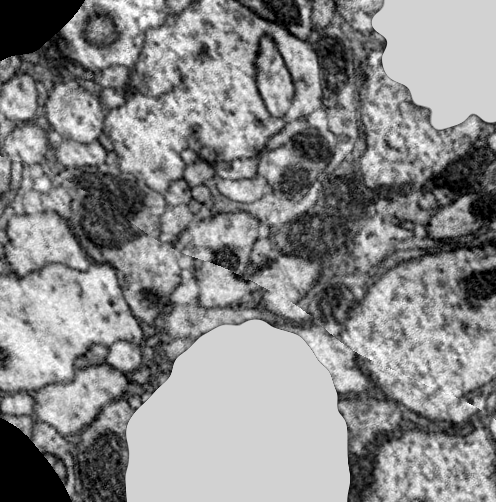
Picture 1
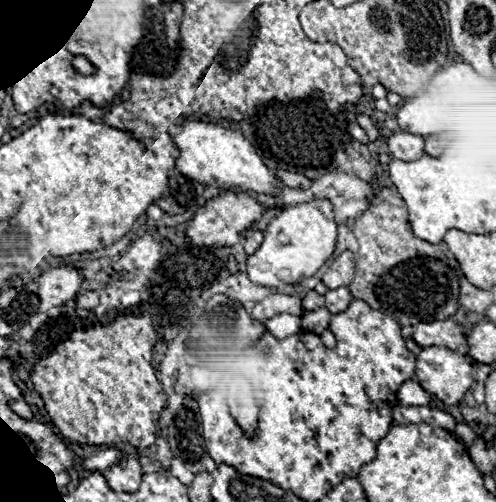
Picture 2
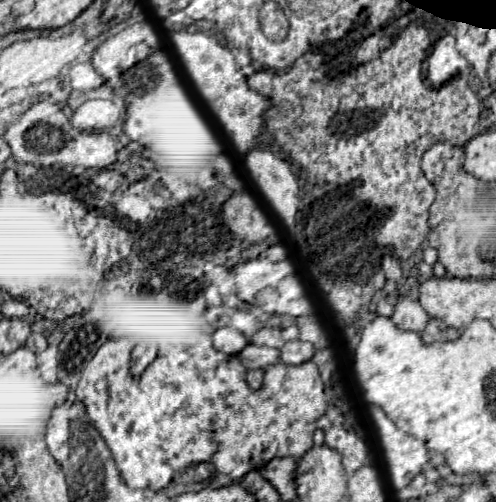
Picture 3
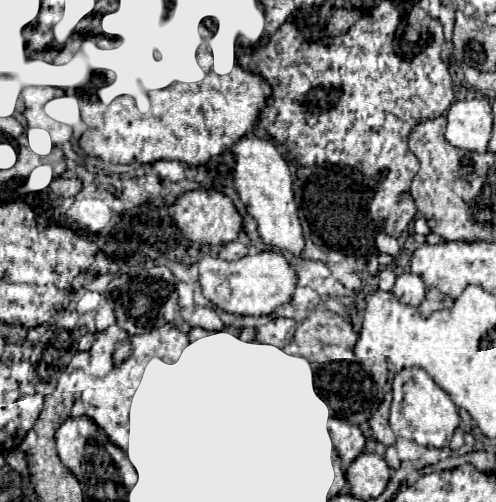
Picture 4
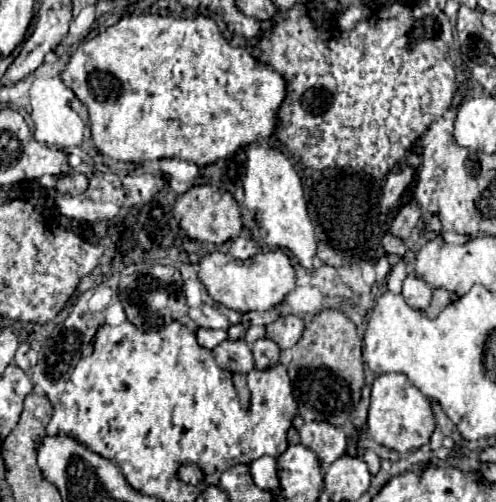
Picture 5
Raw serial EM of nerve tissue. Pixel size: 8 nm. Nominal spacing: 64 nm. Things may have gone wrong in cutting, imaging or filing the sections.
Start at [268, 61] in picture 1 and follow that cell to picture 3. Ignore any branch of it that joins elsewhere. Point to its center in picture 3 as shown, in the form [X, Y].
[145, 353]

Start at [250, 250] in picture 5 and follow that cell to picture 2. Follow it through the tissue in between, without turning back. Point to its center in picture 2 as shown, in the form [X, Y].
[254, 241]

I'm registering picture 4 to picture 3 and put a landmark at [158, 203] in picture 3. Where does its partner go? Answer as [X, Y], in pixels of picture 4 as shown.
[116, 209]

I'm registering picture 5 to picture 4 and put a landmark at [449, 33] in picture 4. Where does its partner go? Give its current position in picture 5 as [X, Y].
[455, 30]

